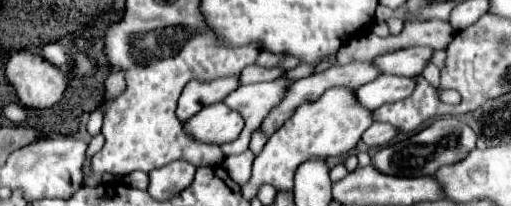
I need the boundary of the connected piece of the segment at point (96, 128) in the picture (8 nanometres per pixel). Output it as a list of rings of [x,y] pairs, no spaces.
[[[96,109],[90,114],[88,123],[87,123],[87,131],[90,135],[96,136],[100,133],[101,127],[103,124],[103,109]]]

